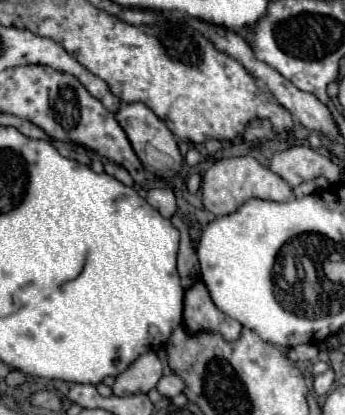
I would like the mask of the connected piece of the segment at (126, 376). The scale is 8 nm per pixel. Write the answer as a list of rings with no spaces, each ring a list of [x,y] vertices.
[[[148,352],[140,356],[128,370],[116,376],[112,390],[116,396],[138,392],[148,394],[152,388],[156,388],[160,378],[162,378],[162,362],[154,352]]]

